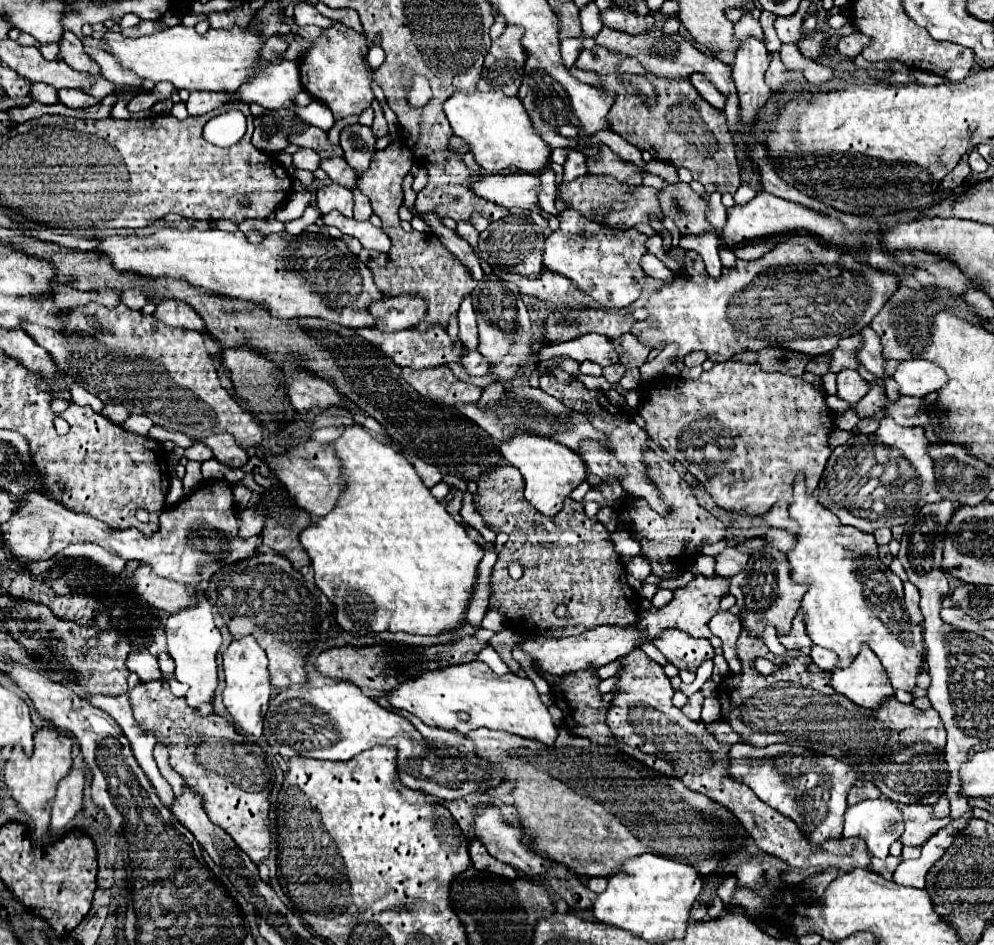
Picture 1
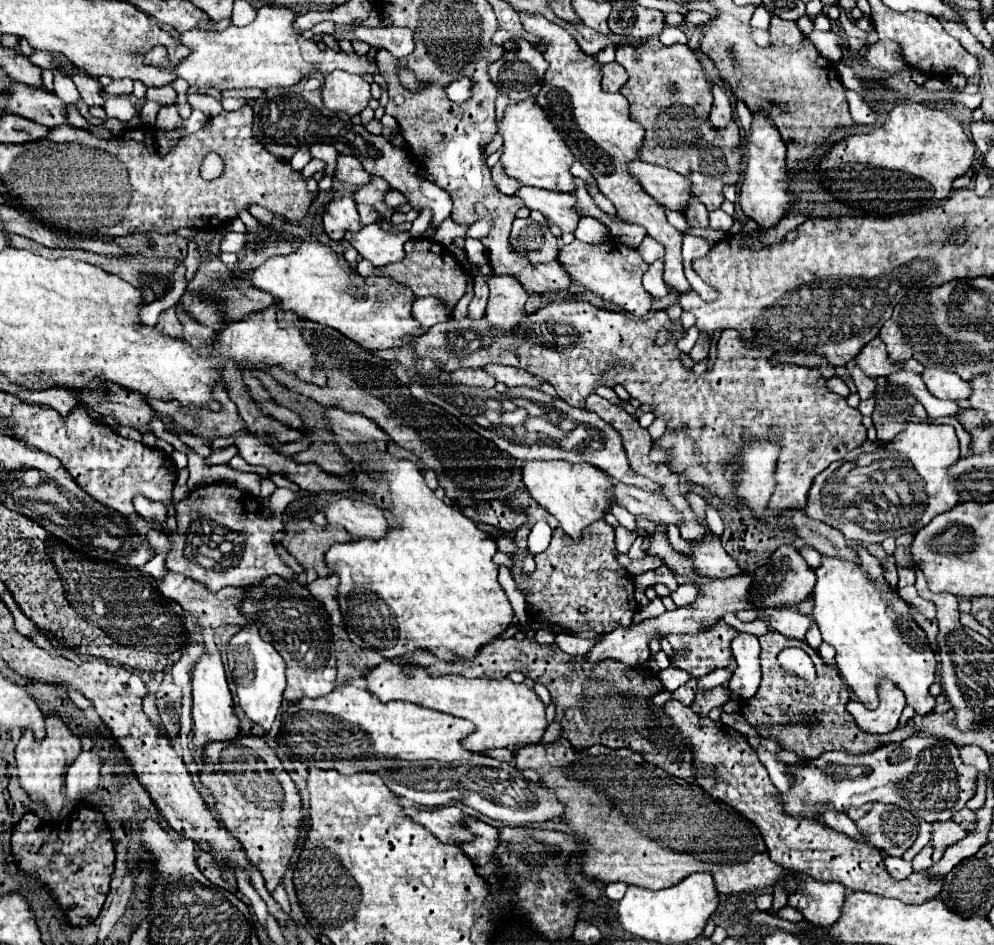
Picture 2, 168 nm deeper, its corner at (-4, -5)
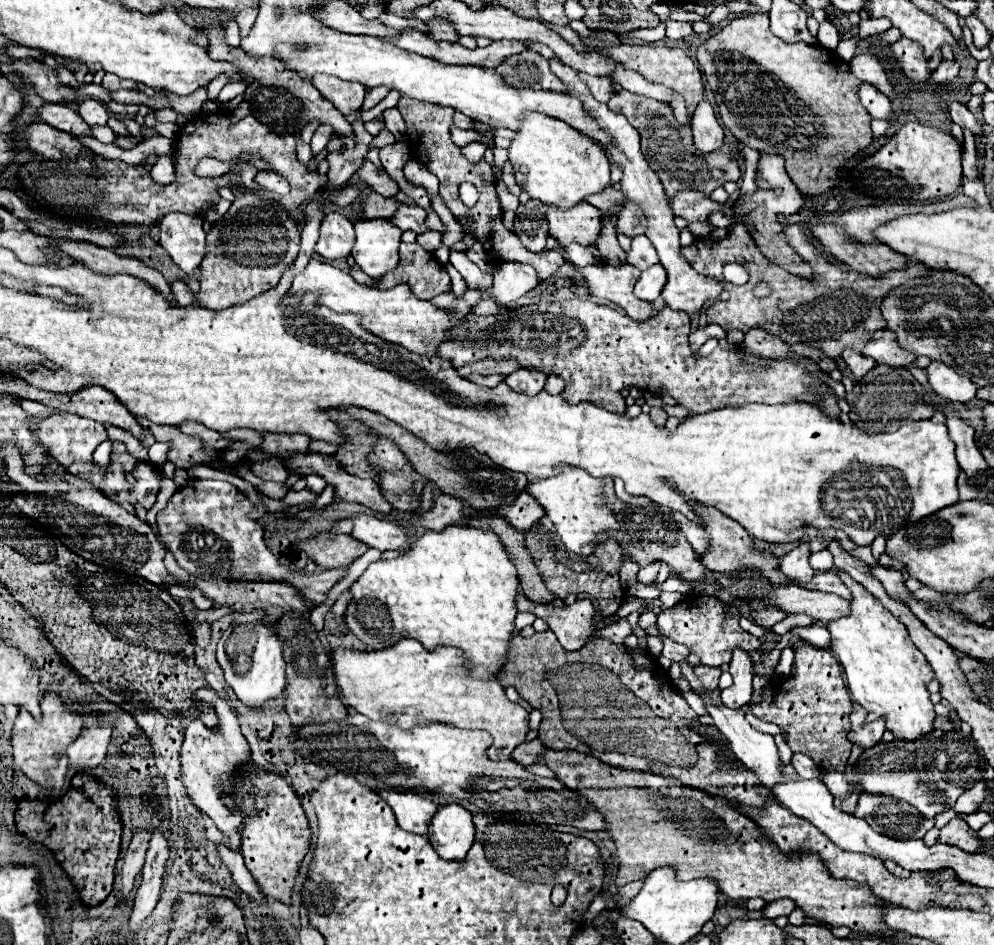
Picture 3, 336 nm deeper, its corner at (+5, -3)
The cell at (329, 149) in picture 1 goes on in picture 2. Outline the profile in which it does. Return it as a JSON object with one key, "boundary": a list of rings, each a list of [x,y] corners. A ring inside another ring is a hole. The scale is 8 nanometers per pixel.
{"boundary":[[[338,154],[334,178],[336,178],[338,182],[342,182],[342,184],[352,184],[352,186],[354,186],[354,184],[364,184],[364,182],[368,182],[370,174],[362,168],[362,164],[358,162],[358,158]]]}

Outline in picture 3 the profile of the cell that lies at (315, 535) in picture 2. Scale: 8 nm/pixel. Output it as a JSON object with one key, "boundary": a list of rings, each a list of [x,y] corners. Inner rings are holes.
{"boundary":[[[323,532],[317,538],[311,538],[307,542],[301,542],[299,548],[317,564],[323,568],[341,568],[349,566],[353,560],[363,556],[369,546],[361,544],[359,540],[353,540],[353,536],[347,534],[331,534]]]}

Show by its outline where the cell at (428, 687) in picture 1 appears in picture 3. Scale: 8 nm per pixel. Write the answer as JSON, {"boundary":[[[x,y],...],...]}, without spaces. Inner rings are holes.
{"boundary":[[[401,638],[397,644],[381,650],[359,652],[353,648],[337,648],[331,652],[331,662],[333,662],[331,670],[343,704],[371,720],[385,720],[387,716],[395,716],[395,724],[399,728],[411,728],[413,724],[441,722],[457,728],[487,730],[495,740],[493,746],[487,750],[491,760],[507,760],[529,732],[527,710],[511,702],[497,680],[479,680],[473,678],[467,670],[463,670],[463,652],[459,648],[439,647],[435,652],[428,652],[417,640]]]}

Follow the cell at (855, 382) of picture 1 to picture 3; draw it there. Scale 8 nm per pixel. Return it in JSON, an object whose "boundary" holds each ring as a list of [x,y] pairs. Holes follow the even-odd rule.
{"boundary":[[[845,348],[845,352],[841,356],[847,362],[847,366],[851,368],[855,380],[861,380],[861,376],[865,376],[875,366],[875,360],[869,360],[869,356],[863,356],[859,352],[853,352],[851,348]]]}

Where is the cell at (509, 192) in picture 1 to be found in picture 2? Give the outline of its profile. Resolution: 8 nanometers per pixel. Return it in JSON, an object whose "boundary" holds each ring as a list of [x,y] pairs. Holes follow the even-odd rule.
{"boundary":[[[520,186],[516,194],[528,210],[542,212],[554,226],[562,232],[574,232],[580,220],[580,214],[574,210],[574,196],[572,194],[558,194],[554,190],[538,190],[534,186]]]}

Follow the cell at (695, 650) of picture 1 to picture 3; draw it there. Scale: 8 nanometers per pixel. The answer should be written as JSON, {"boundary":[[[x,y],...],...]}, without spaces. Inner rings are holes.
{"boundary":[[[691,594],[691,596],[685,596],[677,606],[669,608],[669,610],[663,610],[659,616],[657,616],[657,628],[663,636],[671,638],[673,642],[679,642],[679,644],[685,644],[693,654],[697,654],[701,658],[701,664],[705,666],[721,666],[725,662],[731,662],[731,654],[733,654],[733,648],[741,648],[745,650],[753,664],[759,664],[763,662],[763,642],[755,636],[751,636],[749,632],[745,632],[741,626],[739,626],[739,618],[741,618],[741,612],[737,606],[727,606],[723,604],[719,598],[715,596],[703,596],[703,594]]]}

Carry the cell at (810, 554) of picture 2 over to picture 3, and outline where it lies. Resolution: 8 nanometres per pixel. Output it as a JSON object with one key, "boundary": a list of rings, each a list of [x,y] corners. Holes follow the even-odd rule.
{"boundary":[[[827,550],[815,552],[815,554],[811,554],[811,566],[813,566],[817,572],[827,572],[827,570],[833,568],[833,556],[831,556]]]}

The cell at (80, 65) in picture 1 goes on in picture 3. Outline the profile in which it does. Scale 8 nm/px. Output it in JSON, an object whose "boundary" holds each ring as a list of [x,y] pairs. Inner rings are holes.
{"boundary":[[[83,100],[77,104],[77,112],[89,126],[105,126],[109,120],[109,110],[97,100]]]}

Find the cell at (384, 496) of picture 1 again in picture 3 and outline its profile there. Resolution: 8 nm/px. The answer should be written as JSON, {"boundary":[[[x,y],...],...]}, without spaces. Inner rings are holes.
{"boundary":[[[449,526],[441,532],[423,532],[413,550],[409,550],[405,556],[397,556],[393,560],[377,560],[373,564],[369,564],[369,568],[365,570],[365,574],[351,586],[351,592],[355,596],[355,600],[351,600],[345,616],[347,616],[347,626],[349,630],[367,644],[367,648],[385,648],[389,644],[395,644],[397,640],[401,638],[415,638],[419,640],[429,652],[433,652],[435,648],[439,646],[457,646],[465,652],[467,660],[473,662],[473,670],[475,670],[475,676],[477,678],[483,678],[483,680],[489,680],[489,678],[495,678],[503,666],[507,664],[507,658],[509,658],[509,640],[513,636],[513,630],[515,630],[515,616],[517,616],[517,596],[519,596],[519,578],[517,578],[517,568],[515,564],[511,562],[507,550],[505,550],[505,544],[491,532],[491,530],[479,530],[479,528],[471,528],[471,526]]]}

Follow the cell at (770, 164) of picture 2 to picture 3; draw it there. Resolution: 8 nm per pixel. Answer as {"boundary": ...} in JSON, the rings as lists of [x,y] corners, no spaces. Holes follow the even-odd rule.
{"boundary":[[[761,154],[759,158],[759,172],[761,176],[769,182],[769,188],[767,190],[757,190],[755,194],[747,196],[747,198],[739,198],[735,202],[735,208],[741,208],[743,204],[747,202],[757,202],[757,208],[747,214],[747,216],[741,216],[739,222],[749,222],[755,232],[751,232],[753,240],[757,242],[757,248],[761,250],[763,256],[767,256],[771,262],[775,262],[777,266],[785,268],[787,272],[795,274],[795,276],[801,276],[801,278],[813,278],[813,270],[809,268],[809,264],[805,264],[805,260],[801,260],[801,256],[797,256],[797,252],[793,252],[793,248],[787,244],[787,240],[783,240],[783,232],[785,232],[785,224],[779,222],[779,214],[783,216],[791,216],[791,214],[797,214],[799,208],[803,206],[803,196],[801,192],[797,190],[797,186],[791,182],[791,178],[787,176],[785,172],[785,166],[783,166],[783,158],[781,156],[769,156],[769,154]]]}

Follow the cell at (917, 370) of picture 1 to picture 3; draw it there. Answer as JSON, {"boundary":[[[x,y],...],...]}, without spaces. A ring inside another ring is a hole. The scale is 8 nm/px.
{"boundary":[[[931,362],[931,366],[927,368],[927,376],[931,388],[947,400],[969,402],[975,398],[977,386],[969,378],[959,376],[951,366],[943,362]]]}

